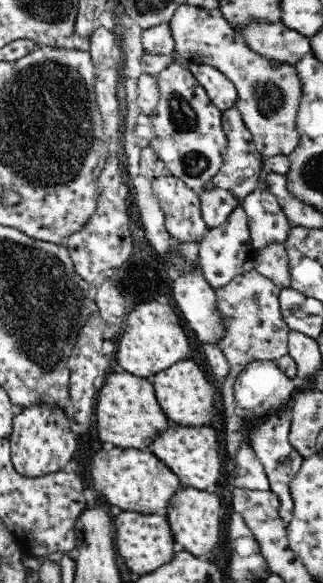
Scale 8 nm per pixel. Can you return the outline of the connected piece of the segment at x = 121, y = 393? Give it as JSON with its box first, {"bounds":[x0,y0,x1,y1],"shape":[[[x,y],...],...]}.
{"bounds":[95,372,172,448],"shape":[[[130,372],[108,373],[99,384],[95,405],[96,429],[103,443],[116,443],[115,447],[149,448],[172,423],[155,395],[150,379]]]}

